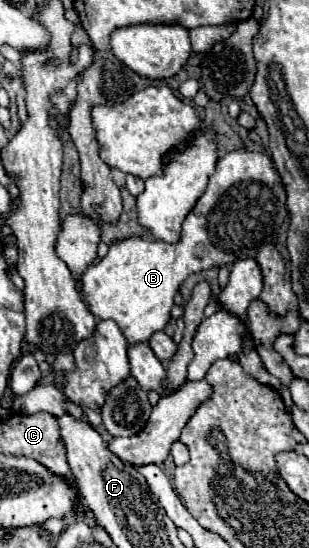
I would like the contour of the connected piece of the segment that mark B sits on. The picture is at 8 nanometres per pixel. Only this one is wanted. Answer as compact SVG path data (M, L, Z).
M236 148L228 152L224 158L218 160L214 174L210 176L206 192L200 196L198 204L186 216L182 226L182 236L176 244L166 244L162 240L120 240L112 244L108 254L96 264L90 266L80 282L78 292L82 300L90 308L90 312L100 320L114 320L122 334L126 336L128 344L146 342L154 332L162 330L170 320L170 310L174 306L174 294L178 292L180 284L194 272L230 266L236 260L254 258L258 250L266 244L276 242L278 230L286 218L286 190L284 184L274 168L274 162L268 154L250 152L246 148Z

